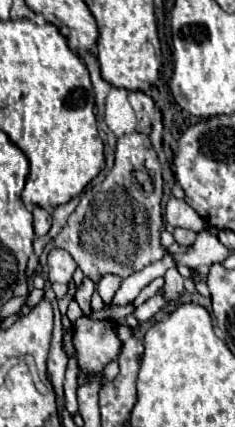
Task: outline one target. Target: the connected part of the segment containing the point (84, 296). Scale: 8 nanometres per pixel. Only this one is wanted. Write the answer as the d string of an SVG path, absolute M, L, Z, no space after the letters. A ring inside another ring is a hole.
M85 278L83 280L83 284L77 288L77 294L75 294L75 300L77 300L77 304L81 306L81 310L85 312L85 314L89 314L91 312L91 296L93 296L93 292L95 292L95 284L89 280L89 278Z

